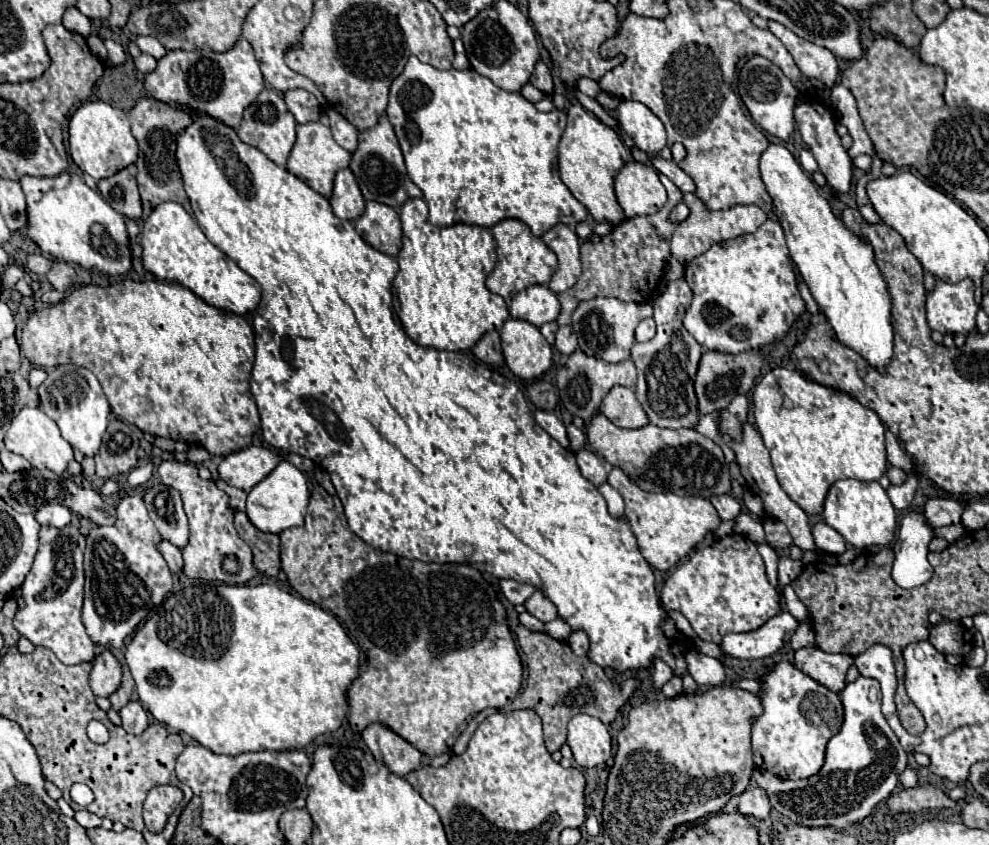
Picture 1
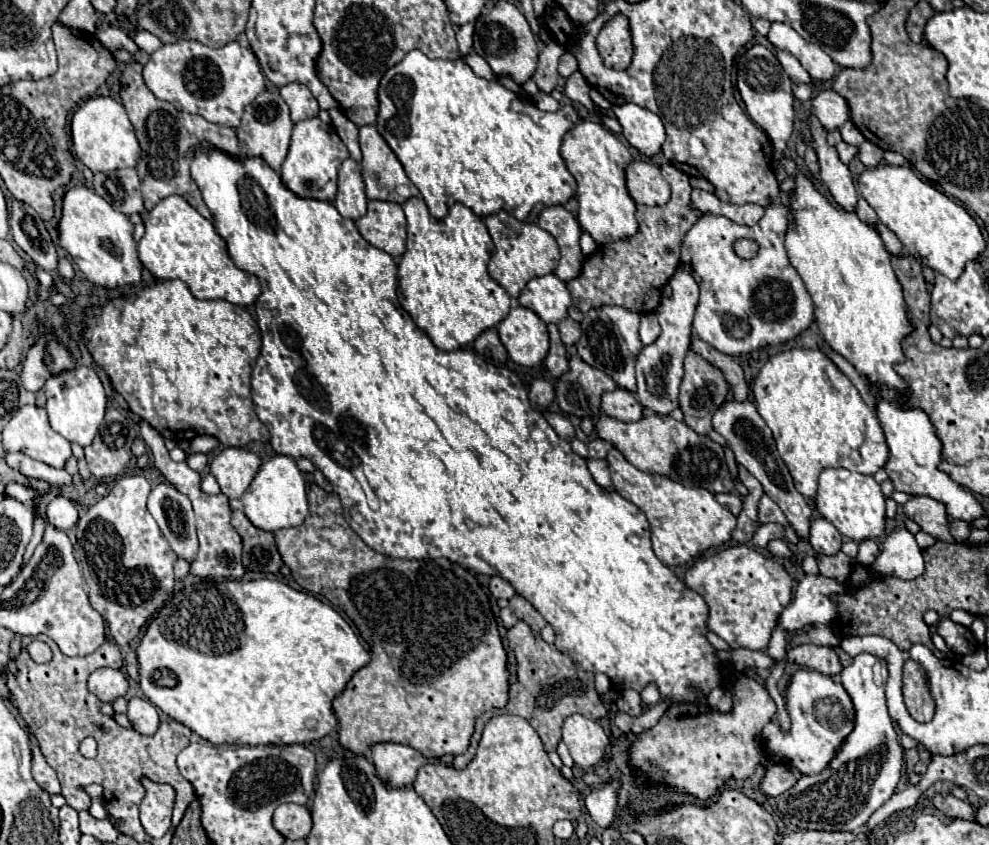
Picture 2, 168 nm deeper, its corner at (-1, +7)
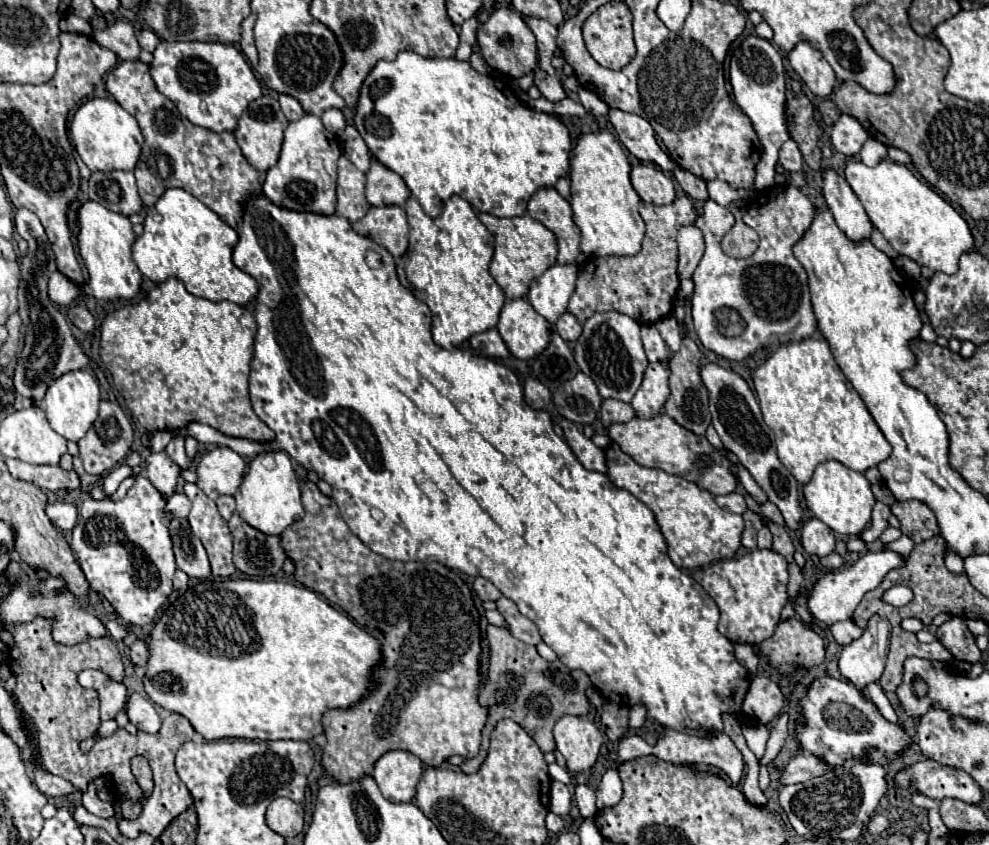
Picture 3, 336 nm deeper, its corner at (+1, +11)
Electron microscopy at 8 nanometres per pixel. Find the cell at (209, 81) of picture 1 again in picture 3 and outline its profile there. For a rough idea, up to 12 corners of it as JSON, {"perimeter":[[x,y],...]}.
{"perimeter":[[160,41],[150,75],[184,117],[234,131],[262,95],[228,43]]}

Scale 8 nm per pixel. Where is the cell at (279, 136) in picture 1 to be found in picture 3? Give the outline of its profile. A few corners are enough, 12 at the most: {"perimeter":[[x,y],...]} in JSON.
{"perimeter":[[278,99],[246,107],[234,135],[254,169],[278,163],[288,119]]}

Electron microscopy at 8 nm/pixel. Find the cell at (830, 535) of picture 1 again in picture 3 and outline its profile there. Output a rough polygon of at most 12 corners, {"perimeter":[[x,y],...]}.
{"perimeter":[[820,519],[802,525],[802,547],[818,557],[834,551],[834,531]]}

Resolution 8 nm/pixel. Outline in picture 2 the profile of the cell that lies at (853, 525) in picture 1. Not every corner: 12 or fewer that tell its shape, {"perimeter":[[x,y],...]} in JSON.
{"perimeter":[[824,469],[816,509],[840,535],[880,537],[886,499],[870,475]]}

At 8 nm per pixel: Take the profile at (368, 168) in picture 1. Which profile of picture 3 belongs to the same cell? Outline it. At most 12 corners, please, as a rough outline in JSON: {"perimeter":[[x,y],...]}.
{"perimeter":[[370,157],[366,199],[374,207],[404,205],[404,179]]}

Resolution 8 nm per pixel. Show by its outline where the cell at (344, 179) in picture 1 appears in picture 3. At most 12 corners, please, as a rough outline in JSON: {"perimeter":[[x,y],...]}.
{"perimeter":[[346,157],[338,161],[336,213],[350,223],[370,207],[364,173]]}

